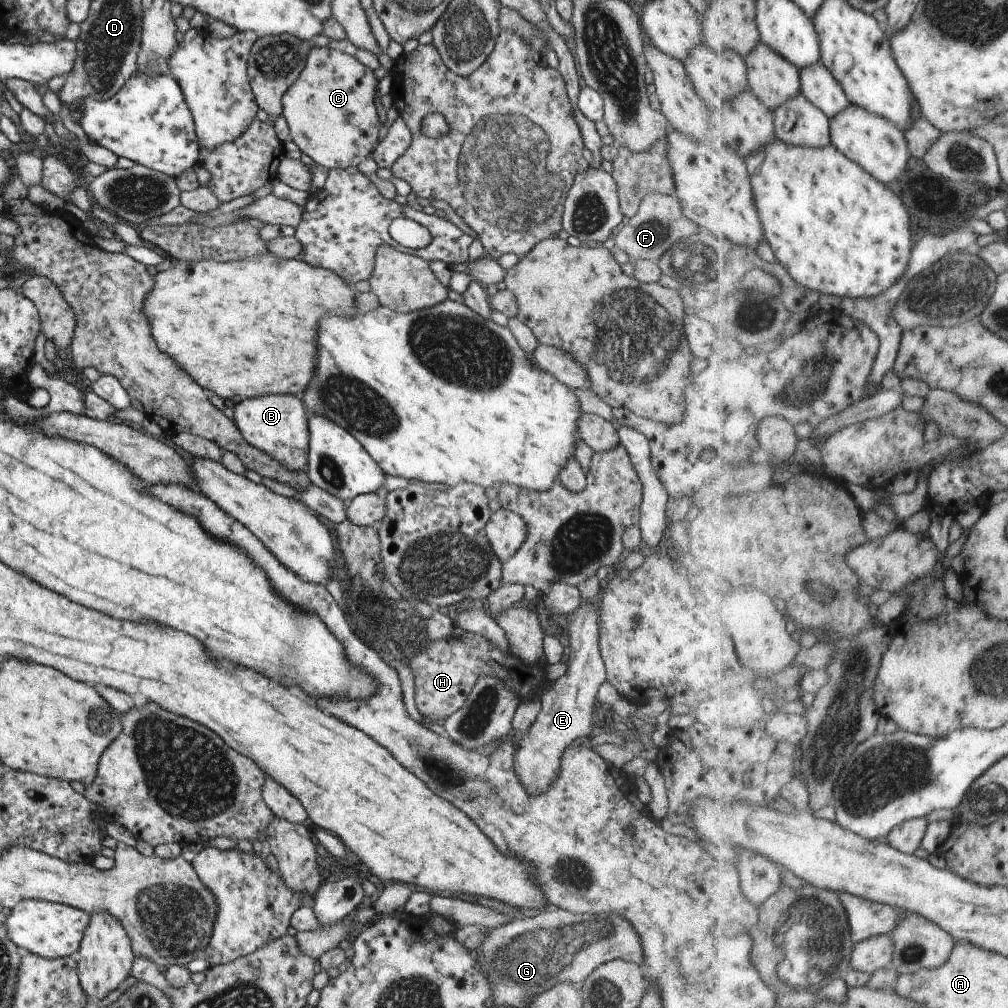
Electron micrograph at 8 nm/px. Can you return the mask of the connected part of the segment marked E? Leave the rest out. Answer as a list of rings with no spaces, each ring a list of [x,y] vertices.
[[[596,600],[595,605],[585,604],[583,601],[579,606],[566,614],[567,626],[565,626],[566,637],[568,638],[567,646],[569,654],[567,654],[567,668],[562,676],[559,676],[549,686],[541,692],[538,700],[540,701],[540,709],[537,718],[527,730],[527,735],[523,736],[518,742],[518,746],[513,754],[513,772],[517,776],[517,780],[521,782],[521,786],[525,788],[525,792],[529,796],[535,794],[543,794],[547,792],[549,784],[555,780],[555,776],[559,774],[559,760],[565,752],[565,748],[573,742],[577,736],[589,735],[592,728],[592,710],[593,705],[597,701],[595,694],[599,686],[606,681],[606,672],[603,660],[599,654],[598,648],[598,607]]]

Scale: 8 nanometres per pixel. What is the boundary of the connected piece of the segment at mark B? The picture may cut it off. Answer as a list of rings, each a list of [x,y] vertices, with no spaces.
[[[277,394],[257,396],[234,404],[232,411],[233,424],[249,446],[265,452],[285,470],[291,472],[305,470],[309,436],[307,436],[307,419],[299,398],[295,395]]]

